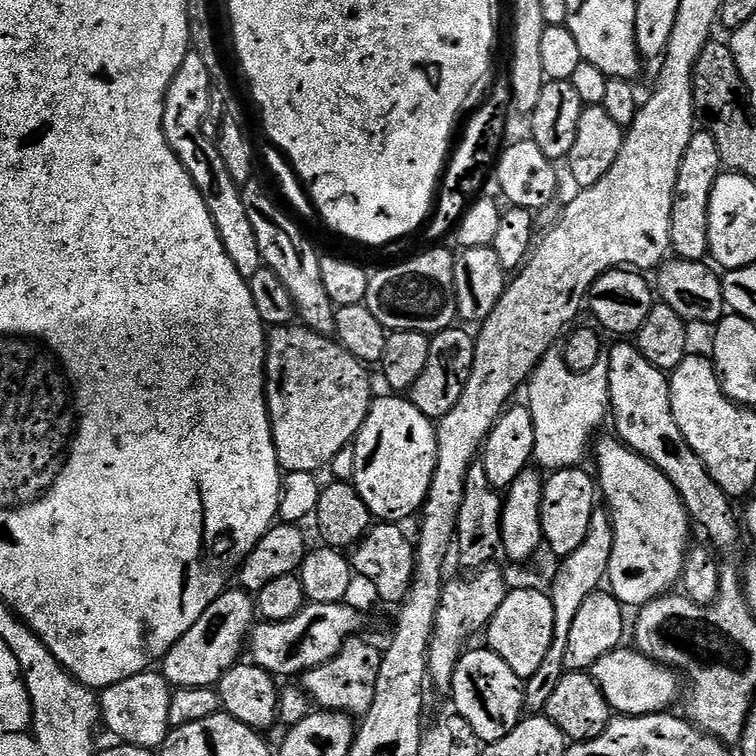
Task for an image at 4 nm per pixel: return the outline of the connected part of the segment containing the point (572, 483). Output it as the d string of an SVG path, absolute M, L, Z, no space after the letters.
M575 467L553 471L544 480L544 493L542 494L542 528L544 544L558 558L574 554L581 546L590 530L593 514L598 509L598 484L591 471L583 472L583 467Z

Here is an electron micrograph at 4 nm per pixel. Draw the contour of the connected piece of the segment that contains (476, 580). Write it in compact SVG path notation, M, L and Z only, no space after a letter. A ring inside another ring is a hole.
M485 566L475 569L471 574L460 574L457 580L445 579L444 589L438 602L436 625L428 647L428 679L431 687L436 687L444 694L451 693L454 682L454 670L461 656L469 647L468 639L487 629L488 623L498 614L498 606L506 602L510 583L504 572L497 566Z

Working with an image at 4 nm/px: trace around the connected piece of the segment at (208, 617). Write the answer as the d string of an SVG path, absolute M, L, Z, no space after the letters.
M226 590L182 634L182 638L164 655L162 673L169 684L176 688L210 688L219 685L220 679L241 659L248 637L258 613L249 593L243 590Z

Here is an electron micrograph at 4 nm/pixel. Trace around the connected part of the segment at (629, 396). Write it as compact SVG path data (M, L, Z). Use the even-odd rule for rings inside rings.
M616 342L607 351L609 356L609 402L611 419L616 419L615 435L623 440L628 448L633 448L642 458L646 458L680 492L689 517L704 527L704 532L713 540L717 549L732 548L740 540L742 524L736 521L736 512L732 509L733 497L727 496L710 478L706 466L694 454L694 450L682 438L678 422L674 422L672 403L670 402L669 377L658 366L650 366L646 358L632 342Z

